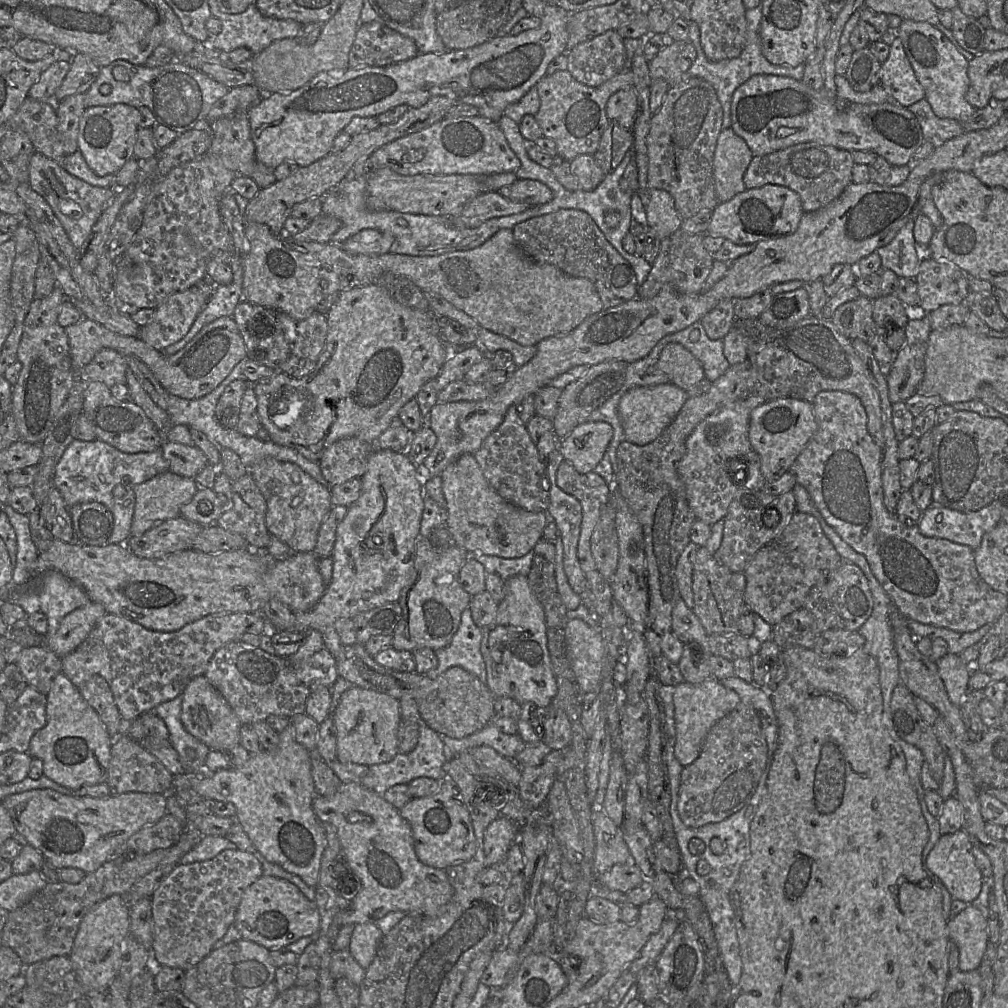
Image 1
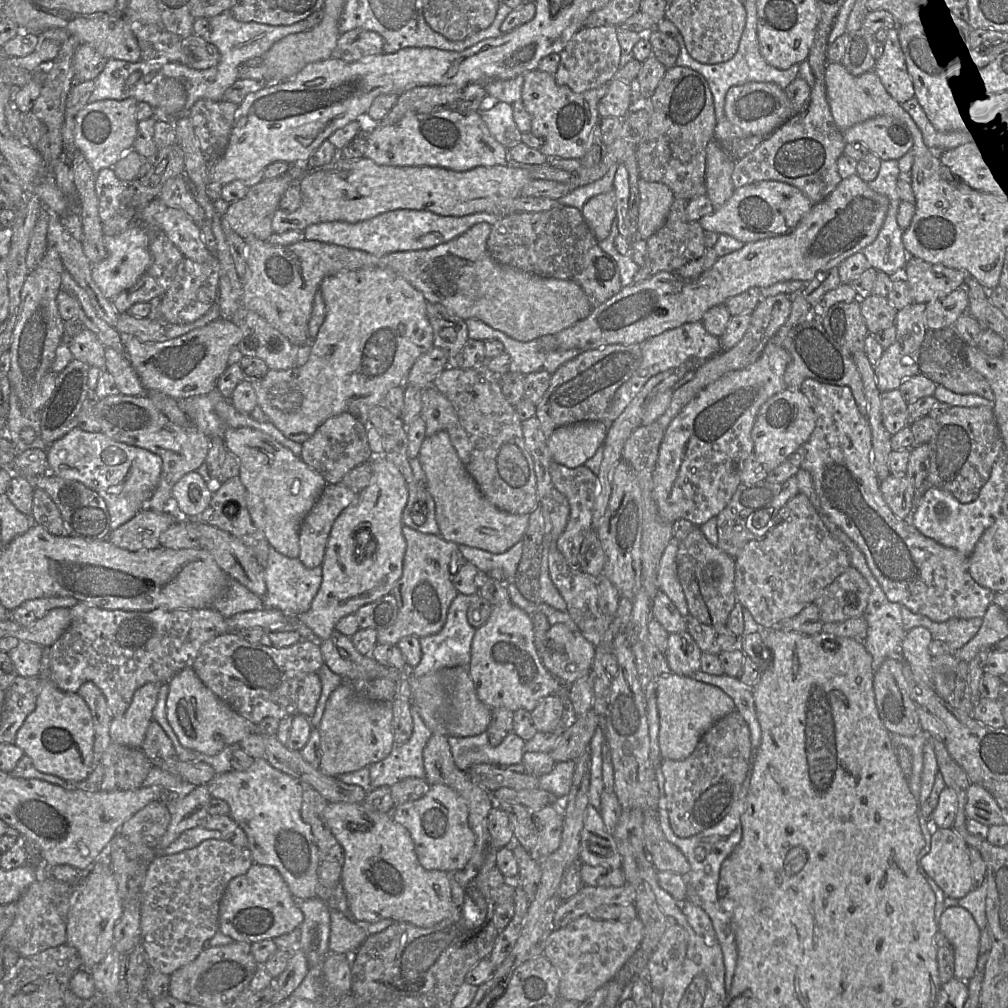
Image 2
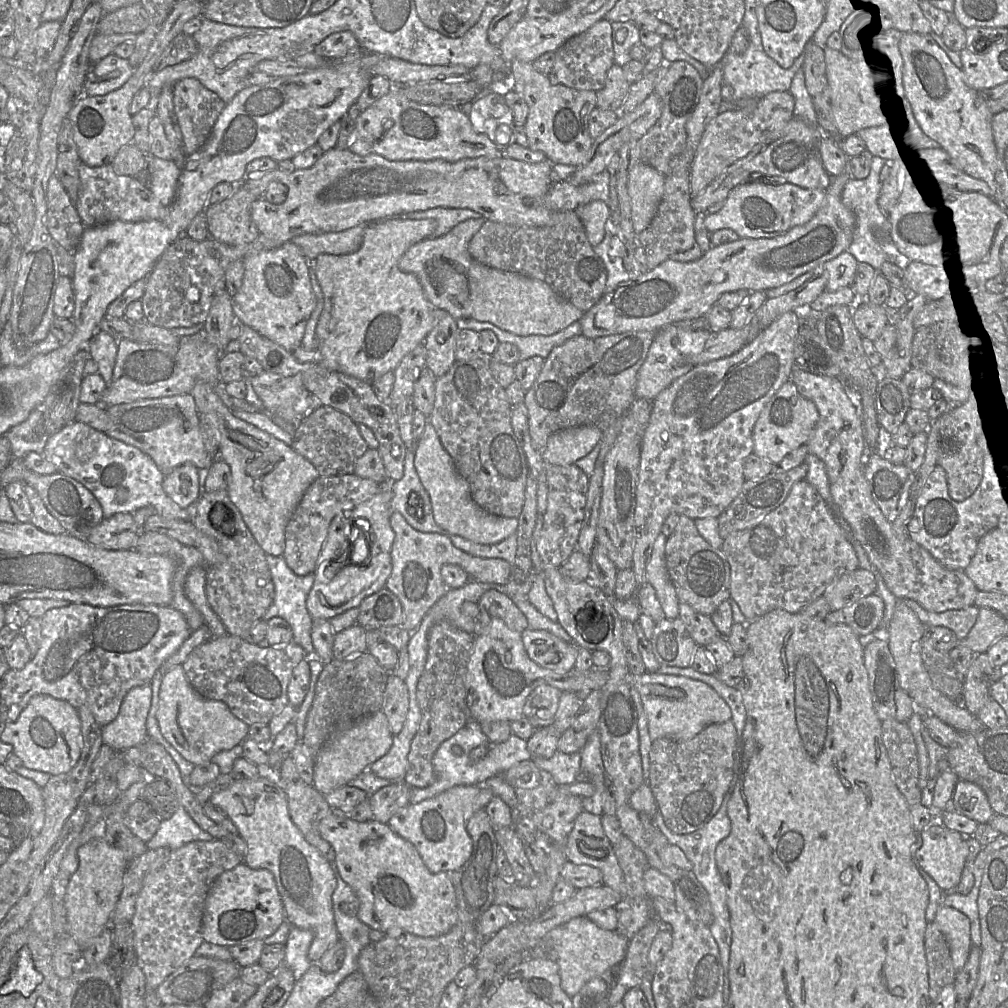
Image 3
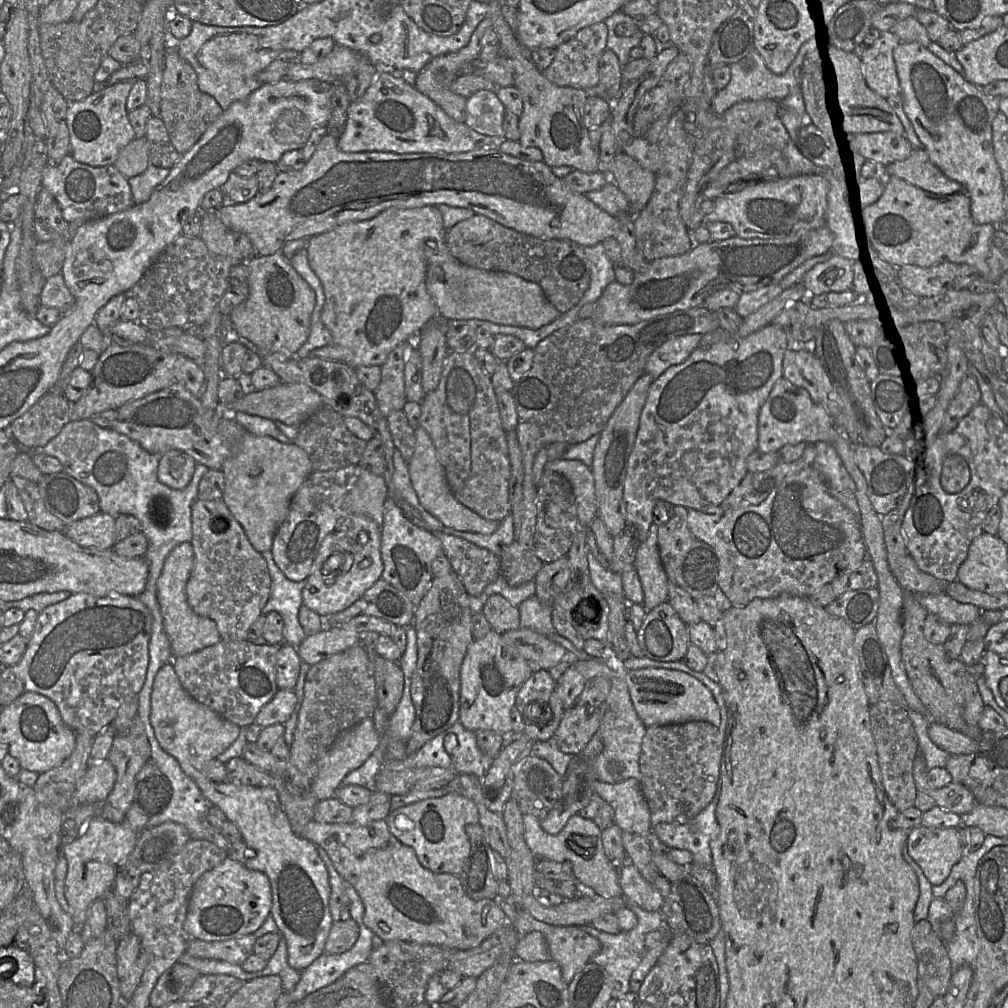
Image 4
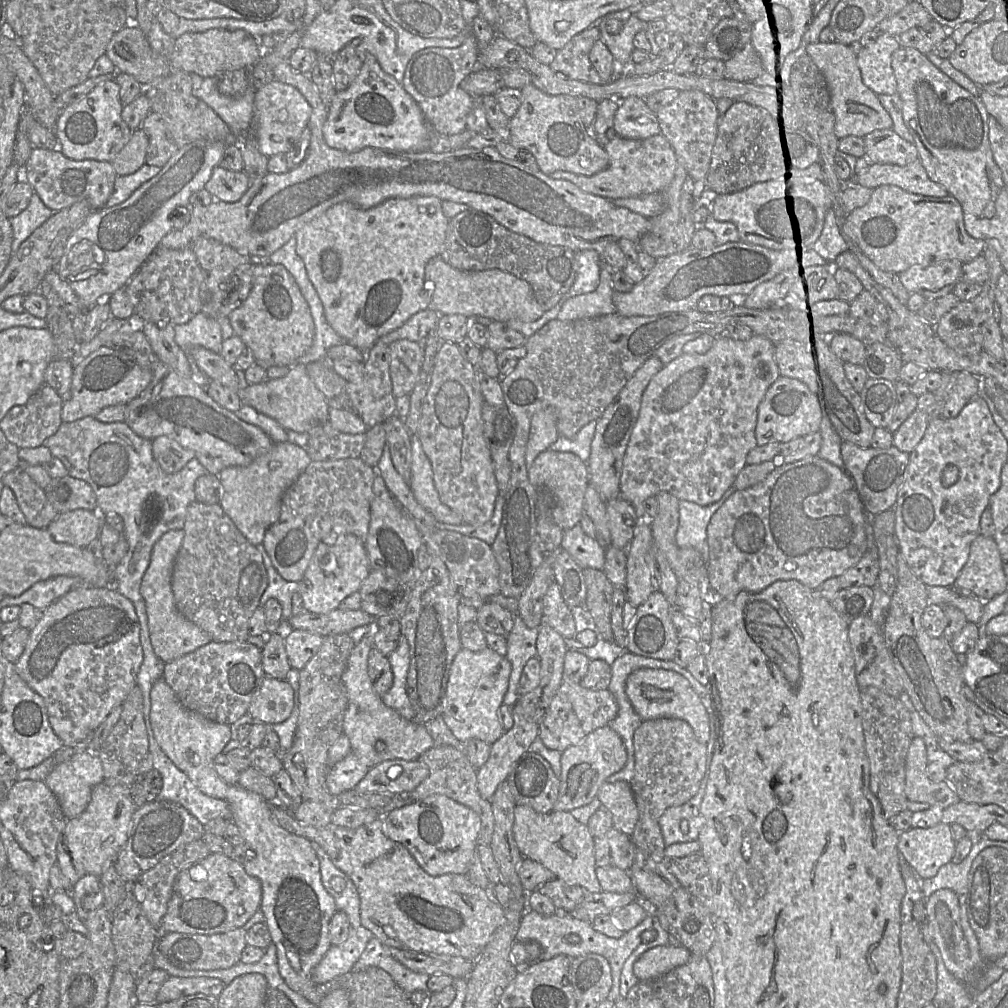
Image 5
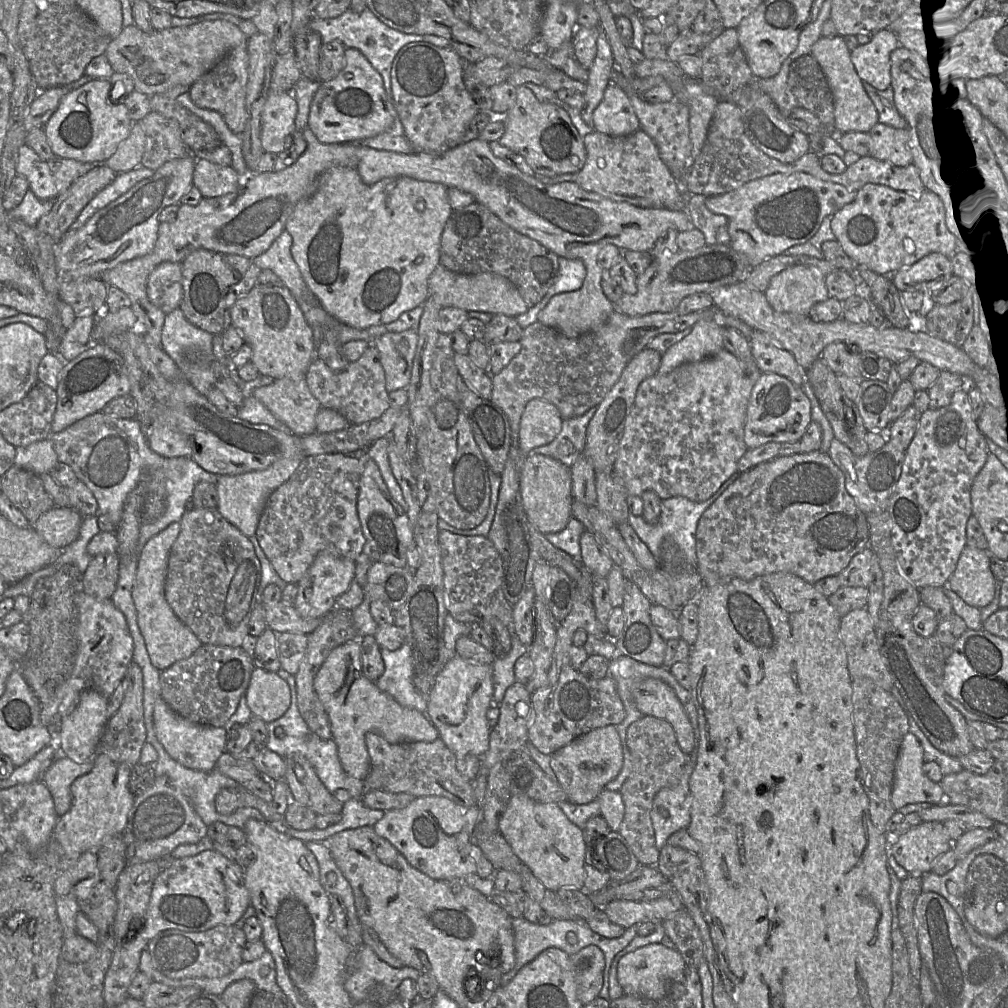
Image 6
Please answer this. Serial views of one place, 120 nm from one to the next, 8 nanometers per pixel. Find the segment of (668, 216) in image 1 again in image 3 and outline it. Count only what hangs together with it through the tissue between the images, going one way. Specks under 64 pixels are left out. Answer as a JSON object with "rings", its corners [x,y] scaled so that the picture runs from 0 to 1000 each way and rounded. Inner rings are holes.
{"rings":[[[634,160],[624,171],[623,192],[628,225],[633,233],[646,221],[659,191],[660,175]]]}

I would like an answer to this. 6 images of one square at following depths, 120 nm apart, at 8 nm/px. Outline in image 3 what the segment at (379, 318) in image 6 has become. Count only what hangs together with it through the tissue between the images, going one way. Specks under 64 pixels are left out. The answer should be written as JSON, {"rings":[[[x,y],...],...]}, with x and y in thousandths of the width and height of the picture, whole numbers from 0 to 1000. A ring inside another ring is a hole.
{"rings":[[[387,216],[384,218],[379,218],[364,225],[361,231],[359,243],[355,249],[342,253],[317,252],[312,257],[312,270],[321,294],[321,305],[313,324],[313,333],[315,339],[314,346],[318,350],[318,357],[316,360],[320,364],[325,367],[338,369],[354,376],[364,378],[368,381],[368,378],[371,376],[381,372],[382,370],[390,369],[405,350],[410,348],[415,342],[420,341],[423,333],[431,324],[431,305],[424,298],[414,275],[410,272],[400,270],[396,266],[396,259],[400,252],[409,243],[427,236],[433,228],[433,225],[434,220],[431,217],[407,218]]]}

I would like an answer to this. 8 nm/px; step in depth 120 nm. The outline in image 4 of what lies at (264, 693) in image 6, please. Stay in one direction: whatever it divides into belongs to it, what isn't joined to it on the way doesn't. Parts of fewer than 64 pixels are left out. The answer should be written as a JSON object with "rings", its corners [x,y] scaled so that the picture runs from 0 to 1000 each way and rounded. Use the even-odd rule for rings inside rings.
{"rings":[[[276,684],[272,691],[255,708],[253,718],[260,722],[272,718],[282,718],[288,712],[293,698],[292,686]]]}

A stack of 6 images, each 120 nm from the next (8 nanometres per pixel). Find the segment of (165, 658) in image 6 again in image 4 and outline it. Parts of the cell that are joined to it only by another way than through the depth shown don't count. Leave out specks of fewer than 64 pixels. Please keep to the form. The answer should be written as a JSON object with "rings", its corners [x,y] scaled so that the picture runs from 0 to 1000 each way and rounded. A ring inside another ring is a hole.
{"rings":[[[188,538],[180,539],[173,543],[164,555],[161,567],[156,575],[156,595],[163,625],[169,637],[171,654],[182,652],[219,636],[213,617],[195,610],[187,599],[185,579],[191,561],[190,541]]]}

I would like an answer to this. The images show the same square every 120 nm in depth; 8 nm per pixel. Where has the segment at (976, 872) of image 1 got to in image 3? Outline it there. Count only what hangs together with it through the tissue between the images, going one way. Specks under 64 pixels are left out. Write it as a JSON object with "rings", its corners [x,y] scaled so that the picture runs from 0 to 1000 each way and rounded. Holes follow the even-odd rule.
{"rings":[[[926,815],[912,826],[915,835],[907,851],[934,883],[948,882],[960,853],[957,829]]]}

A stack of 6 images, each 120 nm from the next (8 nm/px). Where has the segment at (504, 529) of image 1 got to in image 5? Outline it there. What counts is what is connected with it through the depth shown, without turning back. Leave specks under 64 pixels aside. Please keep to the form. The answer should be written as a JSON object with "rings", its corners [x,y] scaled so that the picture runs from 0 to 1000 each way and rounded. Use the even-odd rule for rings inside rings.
{"rings":[[[408,430],[408,477],[407,484],[413,497],[431,514],[441,520],[460,520],[458,513],[439,500],[432,484],[429,461],[420,447],[416,435]]]}

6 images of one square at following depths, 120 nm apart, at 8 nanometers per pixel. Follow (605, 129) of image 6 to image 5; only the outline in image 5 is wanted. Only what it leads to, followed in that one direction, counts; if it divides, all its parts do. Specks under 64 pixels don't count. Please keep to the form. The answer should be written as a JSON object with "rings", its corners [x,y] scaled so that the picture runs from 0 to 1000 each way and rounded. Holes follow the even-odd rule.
{"rings":[[[623,96],[614,100],[609,114],[610,134],[622,138],[640,138],[655,133],[651,113],[640,102],[639,97]]]}

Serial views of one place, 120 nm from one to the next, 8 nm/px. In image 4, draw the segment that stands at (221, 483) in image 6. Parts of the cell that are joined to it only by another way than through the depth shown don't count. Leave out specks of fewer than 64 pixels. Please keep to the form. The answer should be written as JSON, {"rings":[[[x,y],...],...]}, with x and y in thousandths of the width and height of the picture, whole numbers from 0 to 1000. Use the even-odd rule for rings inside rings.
{"rings":[[[218,410],[216,430],[230,444],[230,450],[219,464],[223,477],[220,496],[240,522],[251,544],[258,549],[269,547],[274,527],[286,511],[290,493],[312,467],[309,457],[294,440],[251,432],[234,418],[232,410]]]}

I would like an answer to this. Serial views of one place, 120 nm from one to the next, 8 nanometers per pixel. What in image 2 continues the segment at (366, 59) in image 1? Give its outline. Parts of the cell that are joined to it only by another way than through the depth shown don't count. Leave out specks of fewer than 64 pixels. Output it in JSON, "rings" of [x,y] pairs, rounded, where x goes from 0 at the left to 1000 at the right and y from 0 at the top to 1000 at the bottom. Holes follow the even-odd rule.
{"rings":[[[354,28],[336,37],[328,58],[354,62],[365,56],[380,54],[380,46],[381,39],[378,35]]]}

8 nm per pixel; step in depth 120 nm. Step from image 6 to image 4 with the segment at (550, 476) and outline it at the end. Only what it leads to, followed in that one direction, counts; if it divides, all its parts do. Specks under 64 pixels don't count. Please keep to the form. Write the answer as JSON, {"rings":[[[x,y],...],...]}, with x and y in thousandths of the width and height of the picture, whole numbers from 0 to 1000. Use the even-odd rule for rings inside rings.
{"rings":[[[557,454],[544,456],[540,466],[555,469],[565,478],[570,491],[574,521],[584,523],[592,513],[590,478],[586,464],[575,456]]]}

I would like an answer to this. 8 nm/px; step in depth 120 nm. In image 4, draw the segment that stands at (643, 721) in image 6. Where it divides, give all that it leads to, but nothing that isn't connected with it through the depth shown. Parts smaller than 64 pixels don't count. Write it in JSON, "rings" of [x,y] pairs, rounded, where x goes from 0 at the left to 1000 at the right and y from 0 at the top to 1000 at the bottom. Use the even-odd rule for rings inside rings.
{"rings":[[[703,716],[642,721],[634,762],[636,783],[645,804],[646,823],[653,816],[683,816],[703,799],[711,783],[717,738],[718,725]]]}

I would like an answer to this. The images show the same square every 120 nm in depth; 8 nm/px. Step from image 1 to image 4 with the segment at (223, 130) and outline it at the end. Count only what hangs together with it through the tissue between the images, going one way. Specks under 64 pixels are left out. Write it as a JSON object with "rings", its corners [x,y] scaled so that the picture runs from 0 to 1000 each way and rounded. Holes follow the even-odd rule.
{"rings":[[[169,42],[164,50],[158,117],[164,123],[175,150],[180,154],[188,150],[220,111],[221,108],[210,95],[198,90],[192,68],[178,56],[174,43]]]}

